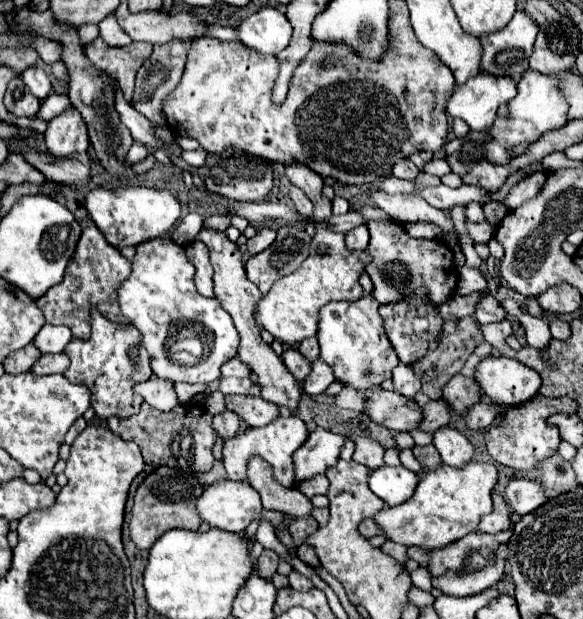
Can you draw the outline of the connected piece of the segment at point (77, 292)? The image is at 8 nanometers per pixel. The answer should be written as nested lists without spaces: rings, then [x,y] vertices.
[[[84,216],[80,220],[82,236],[76,244],[76,252],[70,258],[66,266],[66,274],[60,284],[50,288],[42,298],[36,300],[38,308],[44,312],[44,318],[48,324],[64,324],[72,330],[74,338],[88,338],[90,336],[90,308],[96,306],[108,320],[118,324],[128,324],[128,320],[120,312],[118,304],[118,286],[130,276],[132,264],[106,242],[102,232],[96,228],[96,224]]]

